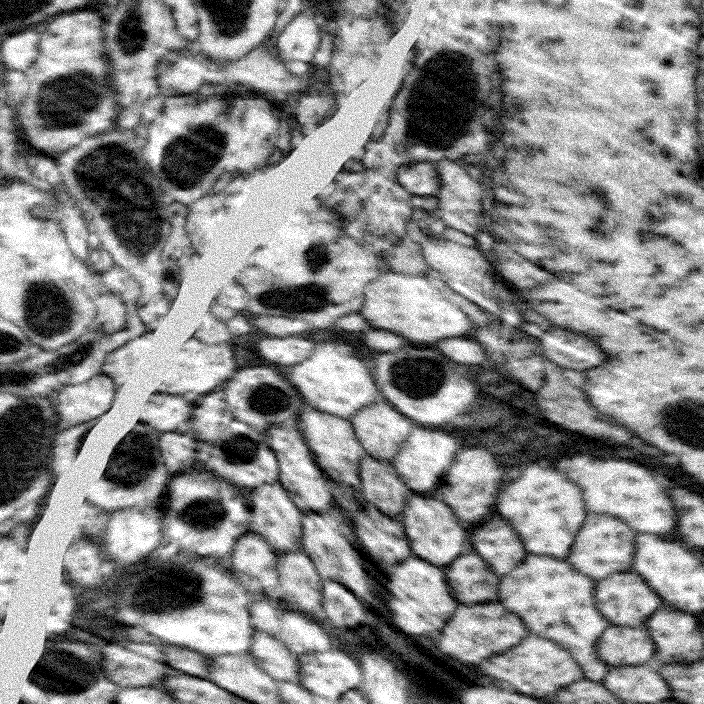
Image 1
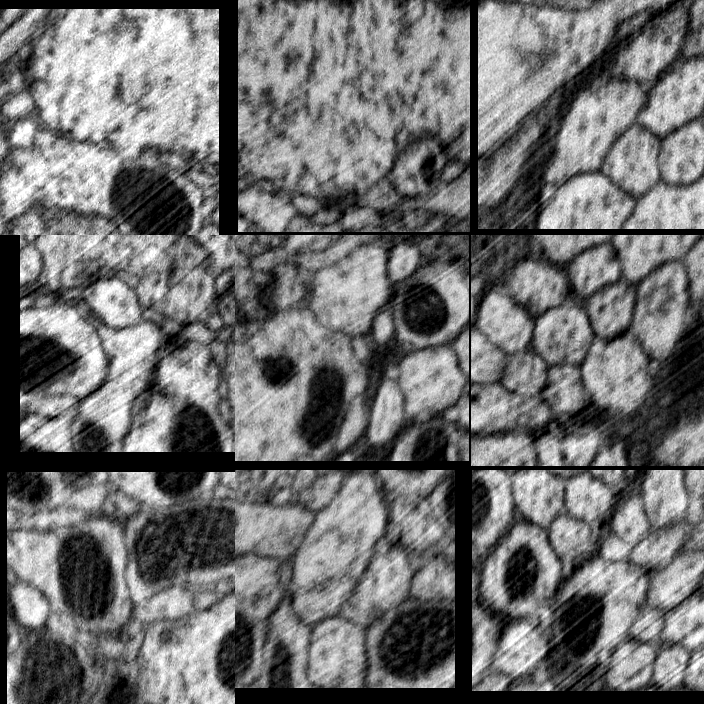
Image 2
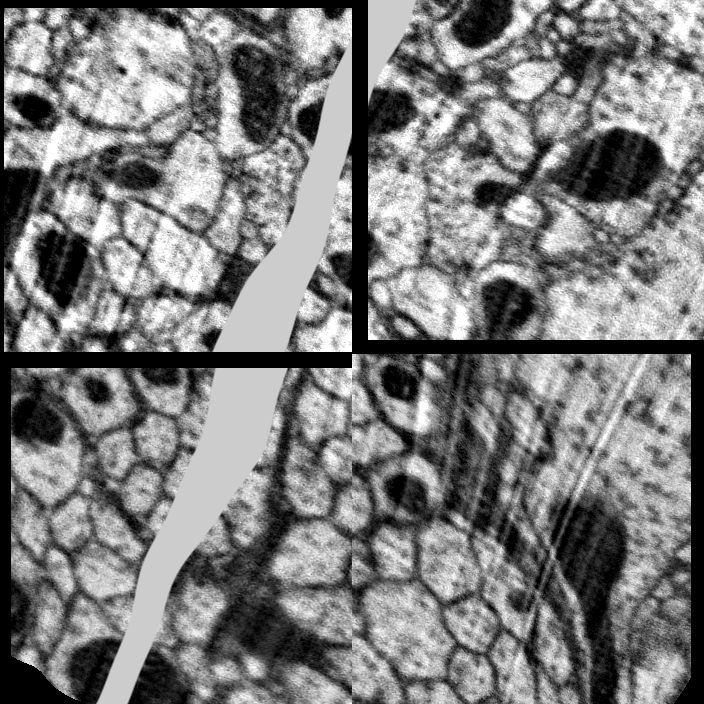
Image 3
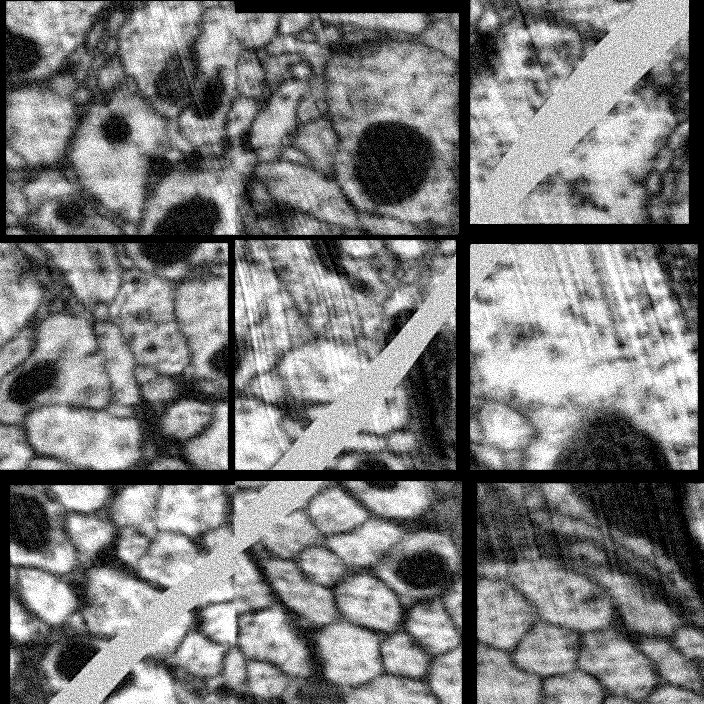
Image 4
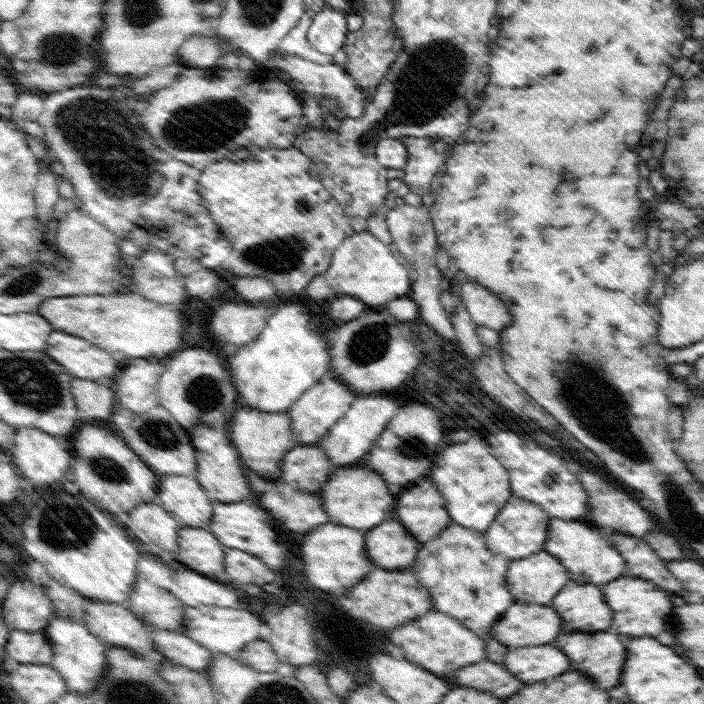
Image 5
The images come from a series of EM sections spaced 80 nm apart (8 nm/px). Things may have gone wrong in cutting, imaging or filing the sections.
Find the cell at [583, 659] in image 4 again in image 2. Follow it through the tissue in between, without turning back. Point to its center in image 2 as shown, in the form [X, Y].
[683, 94]

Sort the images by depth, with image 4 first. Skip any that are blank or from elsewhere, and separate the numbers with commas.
4, 3, 5, 1, 2

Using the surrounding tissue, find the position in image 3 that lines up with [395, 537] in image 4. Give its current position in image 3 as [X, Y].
[393, 446]

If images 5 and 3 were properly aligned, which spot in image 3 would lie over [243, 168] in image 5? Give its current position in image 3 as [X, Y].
[372, 157]

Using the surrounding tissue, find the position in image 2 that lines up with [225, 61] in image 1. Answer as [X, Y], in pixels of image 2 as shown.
[114, 381]

